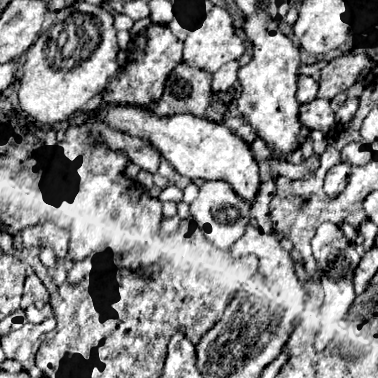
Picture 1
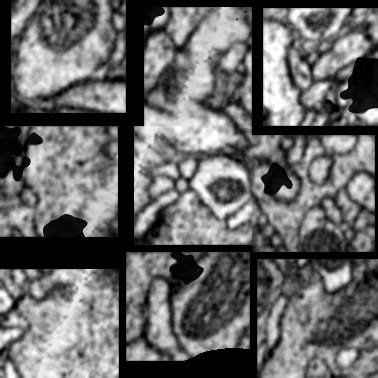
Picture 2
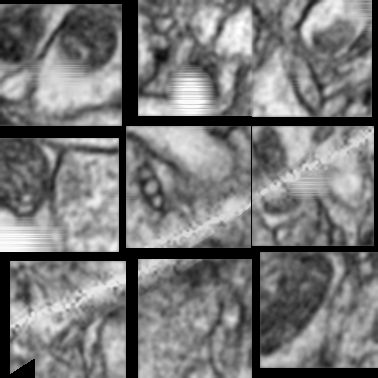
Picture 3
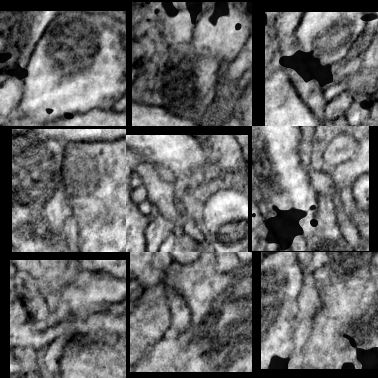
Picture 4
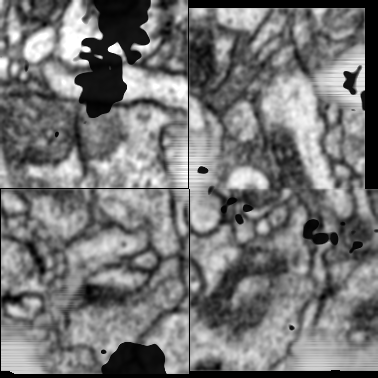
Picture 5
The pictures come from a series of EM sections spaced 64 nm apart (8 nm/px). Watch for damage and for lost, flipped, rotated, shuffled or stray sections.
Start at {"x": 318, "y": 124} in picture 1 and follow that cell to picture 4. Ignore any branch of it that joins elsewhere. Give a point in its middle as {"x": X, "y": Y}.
{"x": 338, "y": 105}

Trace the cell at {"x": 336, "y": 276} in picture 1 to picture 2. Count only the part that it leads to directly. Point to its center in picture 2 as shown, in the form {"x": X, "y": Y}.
{"x": 324, "y": 247}

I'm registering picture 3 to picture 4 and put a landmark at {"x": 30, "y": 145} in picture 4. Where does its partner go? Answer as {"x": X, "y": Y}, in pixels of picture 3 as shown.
{"x": 24, "y": 150}

